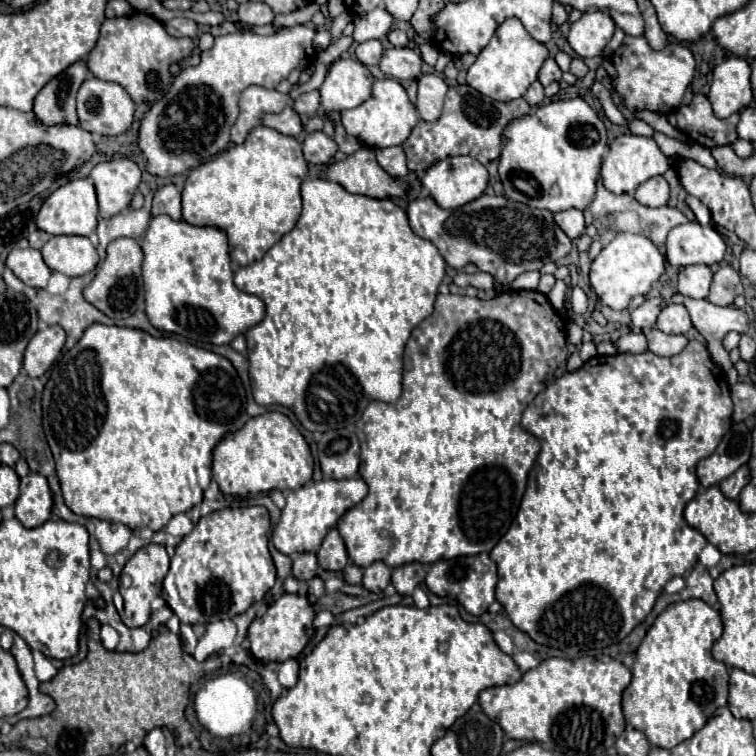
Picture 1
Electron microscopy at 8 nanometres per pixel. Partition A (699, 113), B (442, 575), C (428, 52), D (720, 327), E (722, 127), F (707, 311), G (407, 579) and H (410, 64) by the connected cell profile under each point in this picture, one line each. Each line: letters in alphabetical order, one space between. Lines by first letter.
A E
B
C
D F
G
H

